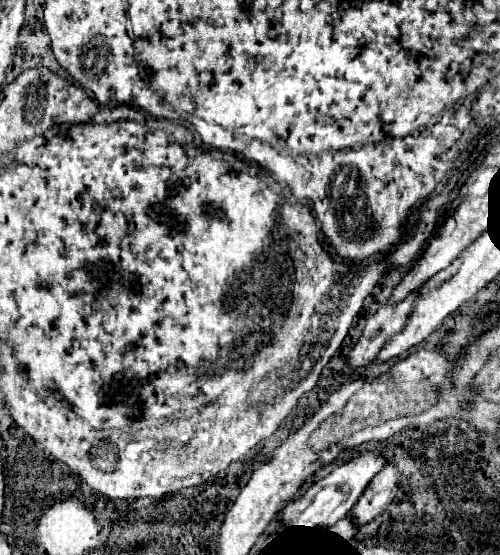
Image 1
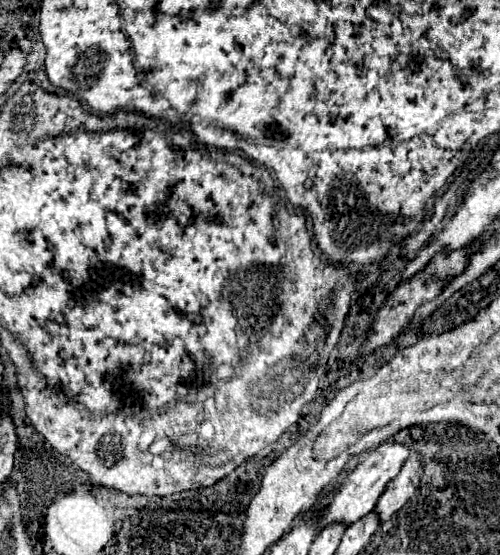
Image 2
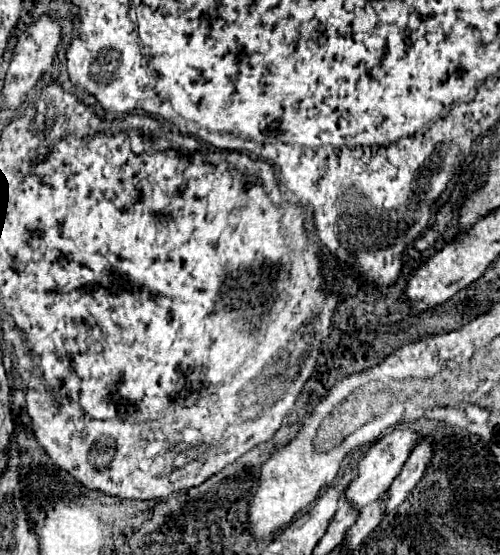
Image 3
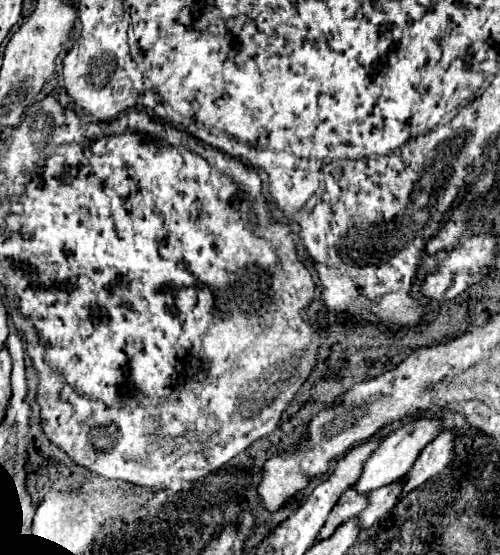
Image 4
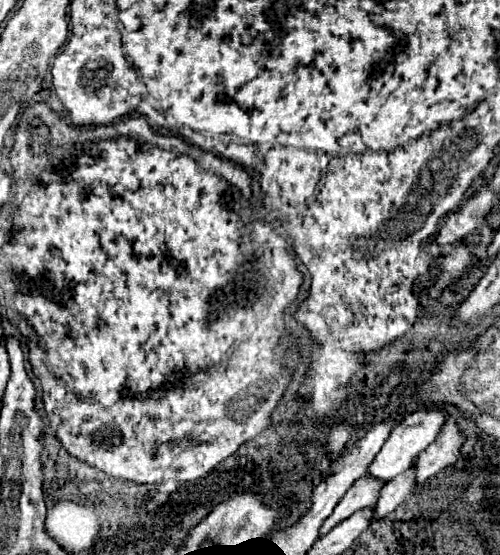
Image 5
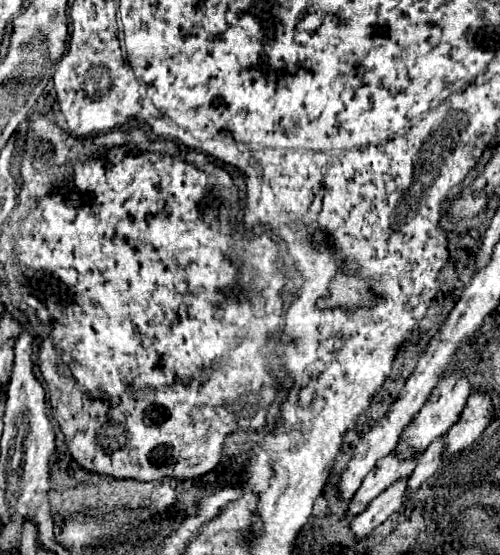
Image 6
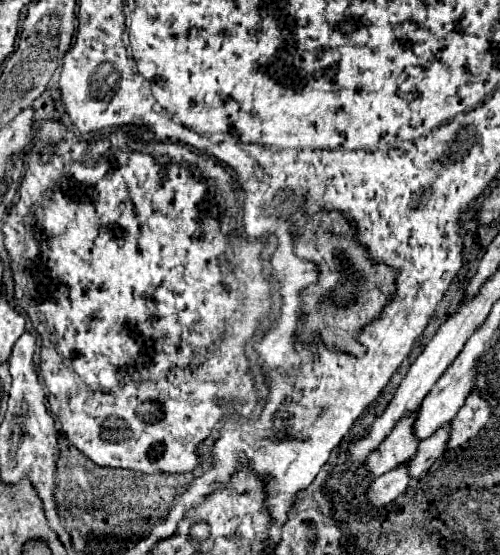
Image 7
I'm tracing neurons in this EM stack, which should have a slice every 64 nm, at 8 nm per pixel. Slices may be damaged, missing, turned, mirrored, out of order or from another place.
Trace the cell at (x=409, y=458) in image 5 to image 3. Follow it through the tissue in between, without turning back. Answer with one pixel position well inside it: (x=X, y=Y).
(x=380, y=465)

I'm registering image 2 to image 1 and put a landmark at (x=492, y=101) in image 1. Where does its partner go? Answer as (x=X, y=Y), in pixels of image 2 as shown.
(x=492, y=108)

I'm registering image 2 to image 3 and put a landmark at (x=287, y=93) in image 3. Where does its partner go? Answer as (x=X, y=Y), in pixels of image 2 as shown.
(x=289, y=92)

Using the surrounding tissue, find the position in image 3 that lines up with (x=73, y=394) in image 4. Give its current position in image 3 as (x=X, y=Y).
(x=70, y=404)

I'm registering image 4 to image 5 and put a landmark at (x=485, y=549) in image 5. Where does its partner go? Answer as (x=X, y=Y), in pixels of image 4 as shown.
(x=488, y=545)

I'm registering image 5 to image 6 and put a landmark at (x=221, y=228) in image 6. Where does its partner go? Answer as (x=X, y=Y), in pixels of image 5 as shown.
(x=224, y=230)

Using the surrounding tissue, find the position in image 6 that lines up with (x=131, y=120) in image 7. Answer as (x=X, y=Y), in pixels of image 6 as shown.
(x=127, y=124)

